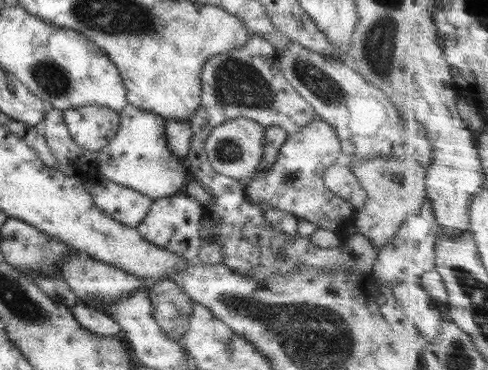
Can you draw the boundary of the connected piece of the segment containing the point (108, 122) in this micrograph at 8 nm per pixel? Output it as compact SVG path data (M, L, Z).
M93 104L62 111L73 141L89 151L100 151L117 134L119 112L109 107Z

